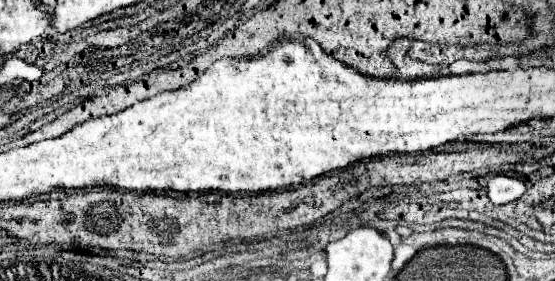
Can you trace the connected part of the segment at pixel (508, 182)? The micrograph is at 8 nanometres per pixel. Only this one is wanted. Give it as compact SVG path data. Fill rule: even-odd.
M498 174L498 176L490 178L486 190L488 190L490 202L496 204L496 206L500 206L500 204L508 204L508 202L518 200L518 198L526 192L526 186L524 186L524 182L518 180L518 178Z

